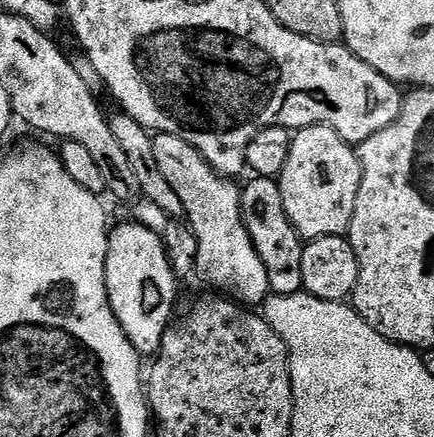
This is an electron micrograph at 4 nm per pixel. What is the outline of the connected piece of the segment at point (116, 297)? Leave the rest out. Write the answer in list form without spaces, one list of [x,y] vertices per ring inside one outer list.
[[[127,219],[107,235],[105,283],[113,315],[125,331],[129,343],[141,355],[159,352],[163,332],[172,324],[177,278],[167,258],[160,234]]]

